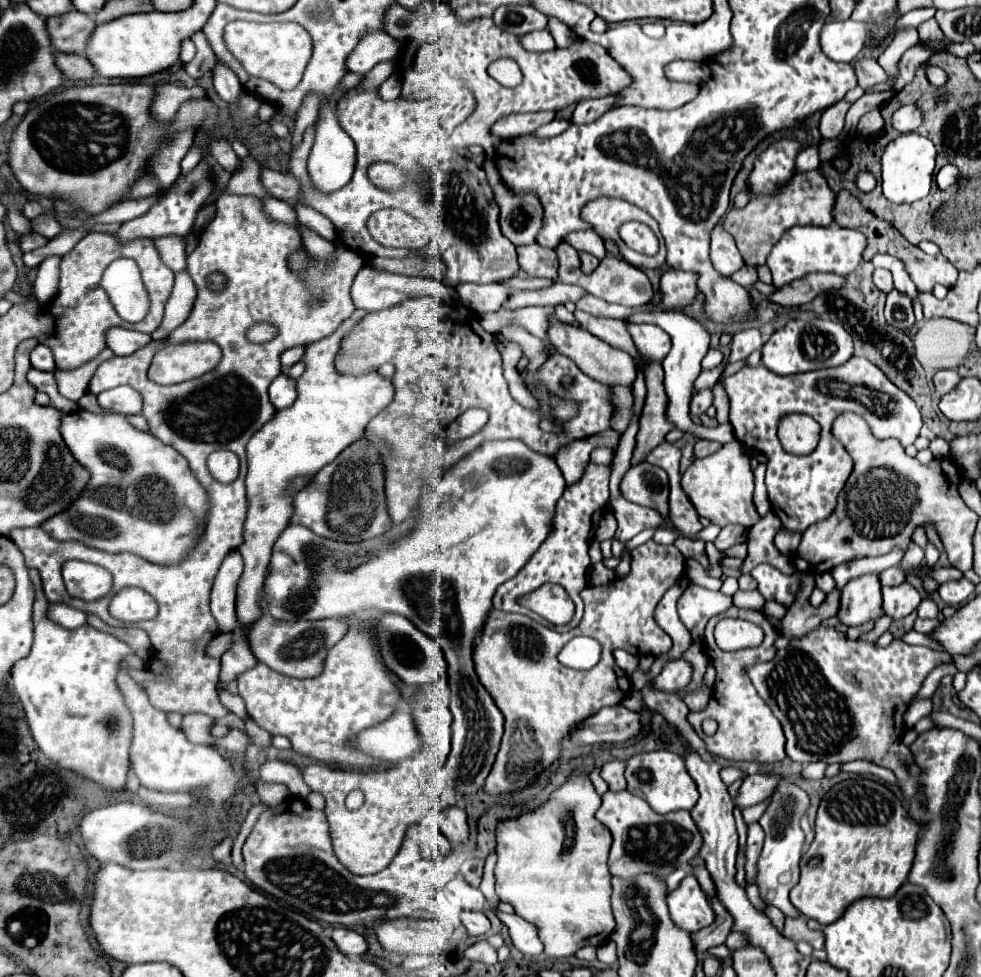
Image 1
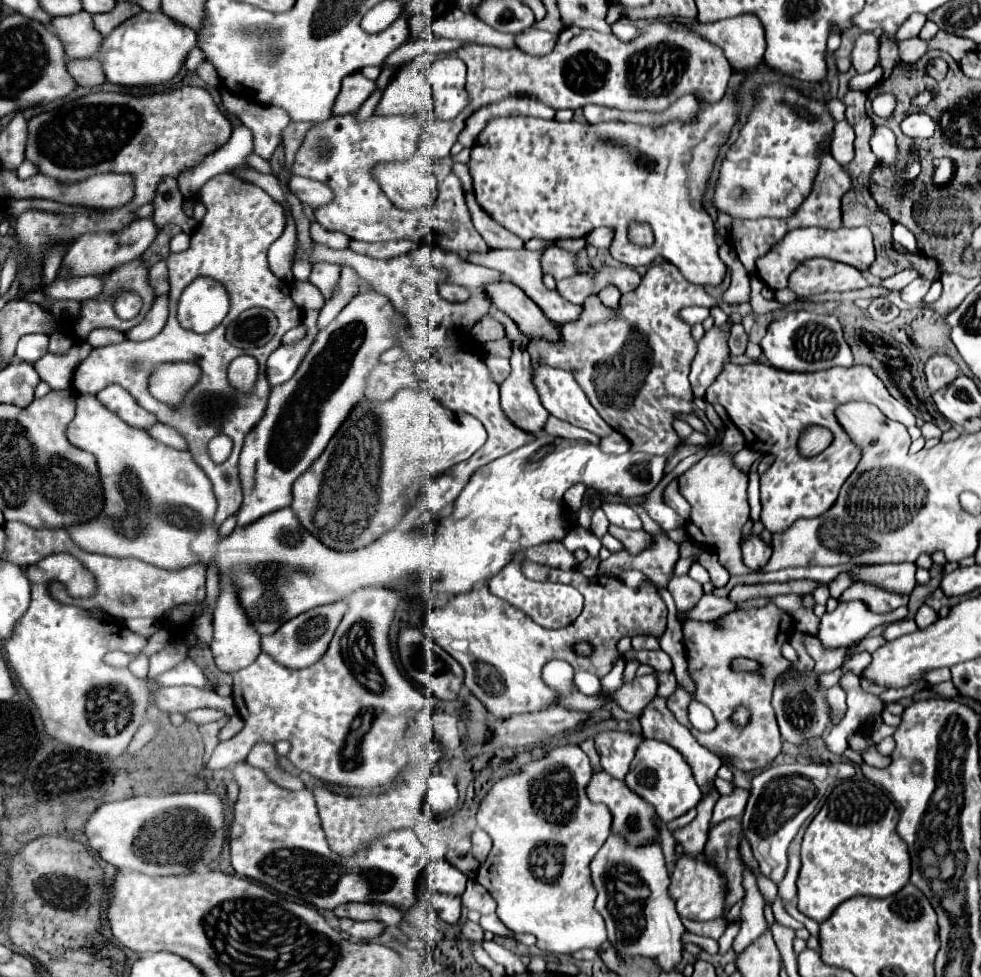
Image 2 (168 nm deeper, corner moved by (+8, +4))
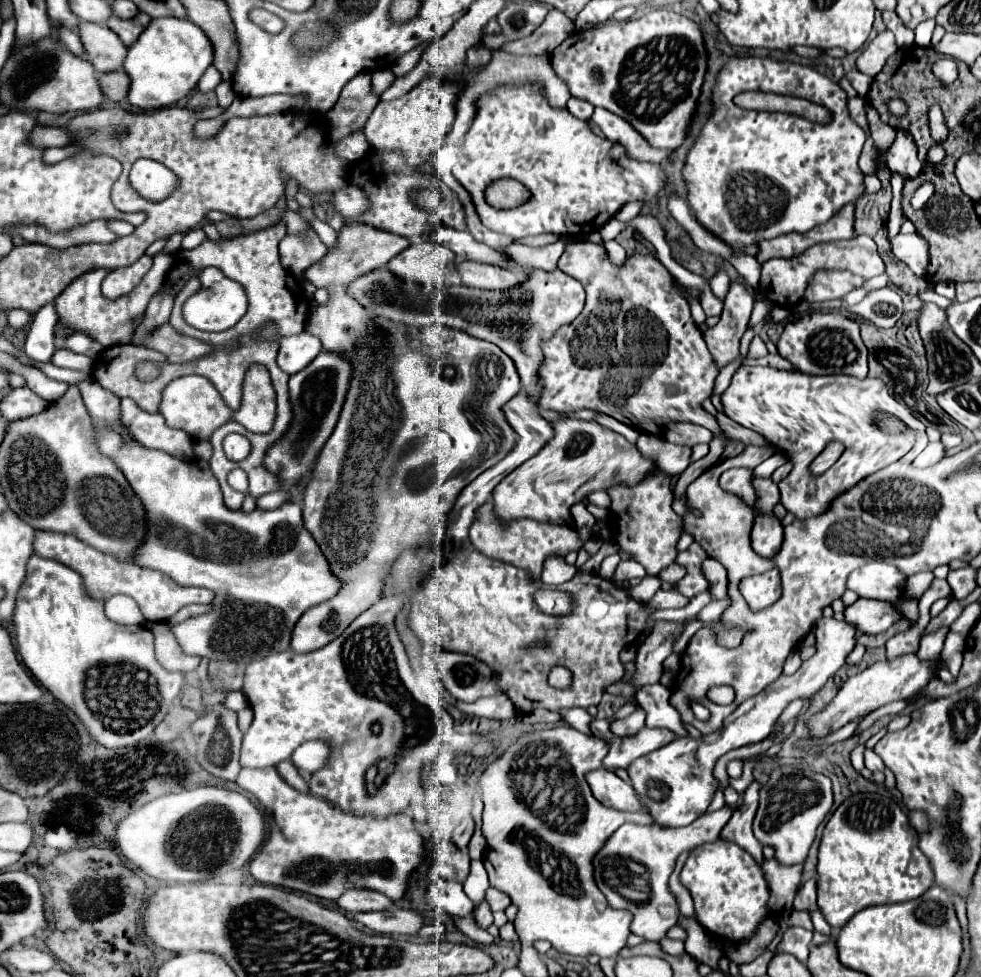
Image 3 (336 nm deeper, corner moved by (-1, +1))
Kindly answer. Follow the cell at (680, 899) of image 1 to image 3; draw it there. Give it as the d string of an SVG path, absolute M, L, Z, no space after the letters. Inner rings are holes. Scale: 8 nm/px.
M724 840L694 848L680 872L682 884L690 890L696 920L714 936L732 942L748 940L758 924L768 916L768 886L762 868L740 846Z

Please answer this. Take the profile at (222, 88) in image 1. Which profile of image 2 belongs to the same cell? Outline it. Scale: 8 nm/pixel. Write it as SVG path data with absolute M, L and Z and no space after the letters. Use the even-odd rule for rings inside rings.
M221 91L221 99L223 107L235 113L243 121L243 125L253 131L255 153L261 155L263 159L271 159L275 147L281 143L283 129L291 123L287 111L275 105L249 103L245 99L231 95L229 91Z

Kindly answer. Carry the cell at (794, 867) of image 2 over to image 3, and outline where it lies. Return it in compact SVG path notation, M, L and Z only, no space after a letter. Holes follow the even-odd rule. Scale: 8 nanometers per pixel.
M808 880L802 886L802 890L796 894L794 908L796 910L808 910L808 912L818 910L818 906L816 906L816 882L814 880Z

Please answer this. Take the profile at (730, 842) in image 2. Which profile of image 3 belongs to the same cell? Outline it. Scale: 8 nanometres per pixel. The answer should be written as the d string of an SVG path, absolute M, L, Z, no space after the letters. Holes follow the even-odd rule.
M752 782L744 794L744 804L734 812L732 820L726 824L724 832L720 832L722 840L738 844L742 850L746 850L756 864L762 864L762 844L752 836L752 820L758 808L758 790L760 786Z

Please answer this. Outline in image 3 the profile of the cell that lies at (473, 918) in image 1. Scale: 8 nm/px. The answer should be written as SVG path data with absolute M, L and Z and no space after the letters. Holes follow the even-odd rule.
M436 880L430 884L430 896L436 906L440 906L450 916L470 916L474 910L472 900L464 894L460 882L448 882L448 880Z

